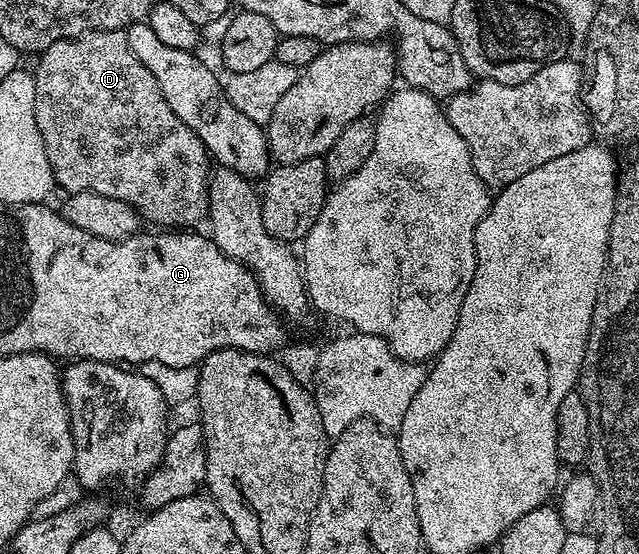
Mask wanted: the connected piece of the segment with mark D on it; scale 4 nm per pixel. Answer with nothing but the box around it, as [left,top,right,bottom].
[33,27,211,227]

